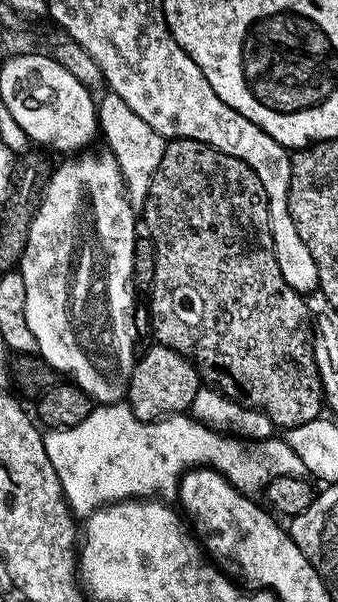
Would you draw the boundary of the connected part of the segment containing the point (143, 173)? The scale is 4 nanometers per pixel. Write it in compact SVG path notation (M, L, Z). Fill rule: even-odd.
M106 90L105 96L96 100L97 105L97 125L100 134L105 134L105 143L108 154L115 157L119 169L123 173L125 190L129 196L130 203L134 208L144 208L145 198L149 196L151 181L155 177L155 169L159 169L159 161L163 161L165 144L167 142L164 135L155 133L143 117L138 117L134 110L123 101L115 92Z

